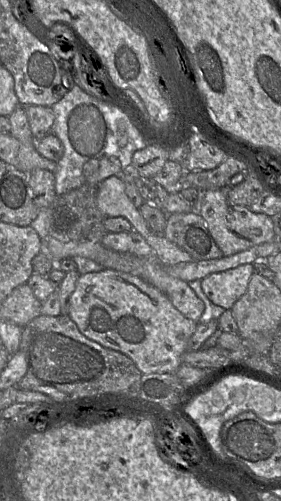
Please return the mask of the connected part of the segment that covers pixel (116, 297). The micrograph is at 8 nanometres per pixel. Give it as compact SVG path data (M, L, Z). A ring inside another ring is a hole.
M106 268L80 275L68 301L68 315L84 336L127 355L142 374L175 373L182 364L182 356L188 350L188 342L198 324L185 317L167 295L142 278Z

